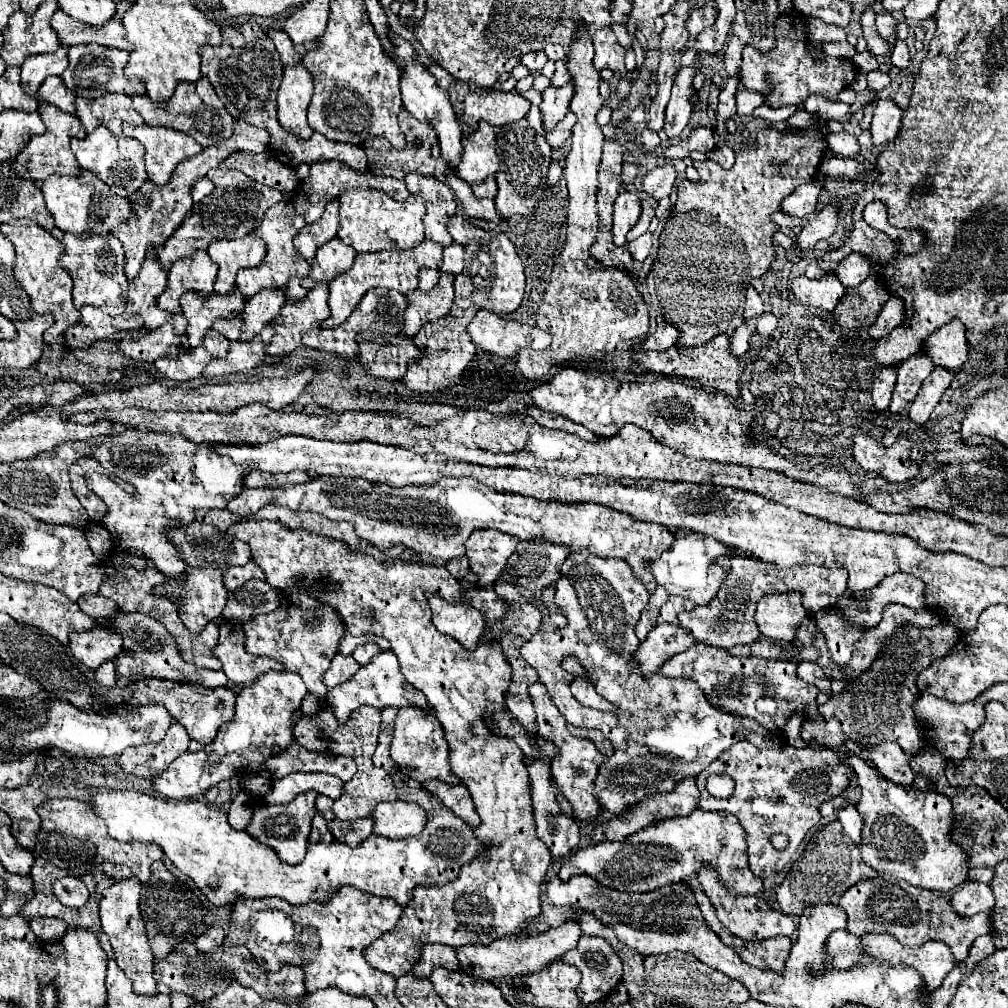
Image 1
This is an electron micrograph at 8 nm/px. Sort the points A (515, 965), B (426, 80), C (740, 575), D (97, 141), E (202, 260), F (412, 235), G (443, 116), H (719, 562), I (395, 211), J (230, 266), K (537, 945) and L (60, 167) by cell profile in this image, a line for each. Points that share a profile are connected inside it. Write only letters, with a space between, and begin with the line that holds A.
A K
B G
C
D
E
F I
H
J
L

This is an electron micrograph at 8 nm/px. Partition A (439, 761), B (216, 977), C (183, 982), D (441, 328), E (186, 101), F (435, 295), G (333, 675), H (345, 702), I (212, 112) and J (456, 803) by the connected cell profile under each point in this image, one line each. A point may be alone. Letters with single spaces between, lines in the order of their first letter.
A
B C
D
E I
F
G
H
J

